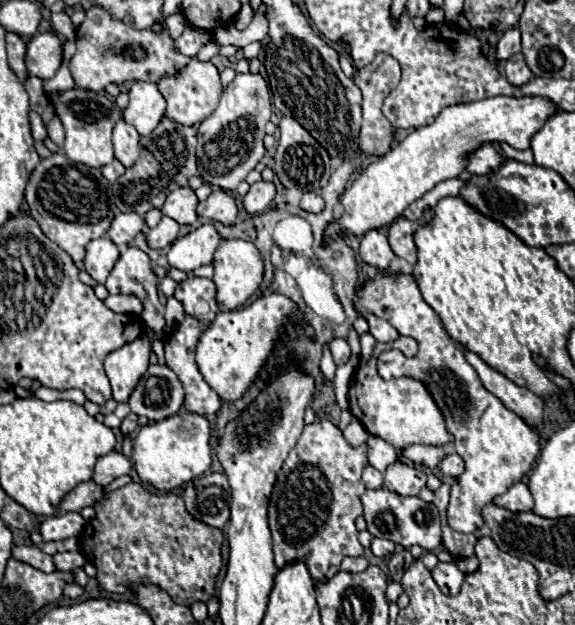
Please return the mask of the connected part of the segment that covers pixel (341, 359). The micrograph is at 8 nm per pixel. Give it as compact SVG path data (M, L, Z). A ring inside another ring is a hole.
M334 338L330 342L330 350L332 350L332 356L334 356L334 362L336 366L342 366L350 360L350 346L344 338Z

